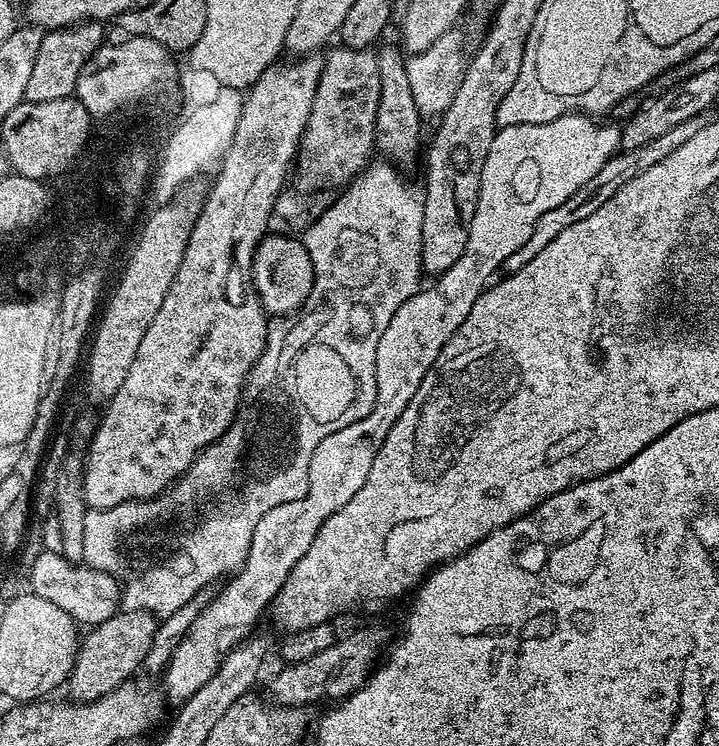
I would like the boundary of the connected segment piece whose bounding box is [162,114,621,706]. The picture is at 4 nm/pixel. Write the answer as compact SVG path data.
M567 114L554 118L550 122L541 124L523 124L522 126L503 125L497 131L494 142L490 142L490 154L486 154L486 166L482 166L482 186L478 190L478 206L474 206L474 218L470 218L470 238L466 238L466 250L462 250L462 258L450 266L442 275L435 277L432 285L421 287L409 300L402 302L398 310L394 310L394 318L390 318L390 326L382 330L382 338L378 338L378 346L374 354L374 382L376 383L376 401L366 414L366 418L358 418L358 422L350 422L350 426L342 426L342 430L334 430L334 434L326 434L314 454L310 454L310 470L308 471L308 489L302 498L294 502L282 502L282 506L274 506L262 514L258 526L254 526L254 538L250 538L248 556L240 565L238 571L231 577L233 579L219 593L213 595L212 601L194 618L190 630L178 642L174 654L168 659L168 667L163 669L164 688L166 700L169 705L179 706L190 698L197 690L202 690L210 678L218 670L224 660L224 655L249 633L252 623L269 607L271 600L276 597L282 588L290 570L306 554L314 534L322 526L330 514L342 510L354 494L362 488L370 474L370 466L374 458L378 458L378 450L382 450L382 442L386 442L386 434L390 434L390 426L398 422L402 410L410 406L410 398L418 394L418 386L422 386L422 378L434 366L438 354L454 338L458 326L466 322L466 314L474 310L474 302L489 287L490 281L503 269L506 258L518 250L518 246L526 243L526 238L538 226L538 218L546 214L546 210L554 210L554 206L566 202L574 190L585 185L602 166L606 165L617 152L621 151L620 130L621 125L599 124L599 119L588 114Z

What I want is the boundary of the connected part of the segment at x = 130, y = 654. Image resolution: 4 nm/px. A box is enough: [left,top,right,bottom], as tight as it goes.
[66,607,157,704]

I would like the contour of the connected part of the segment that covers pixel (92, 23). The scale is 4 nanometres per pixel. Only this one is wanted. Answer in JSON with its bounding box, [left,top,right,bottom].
[24,20,106,102]

